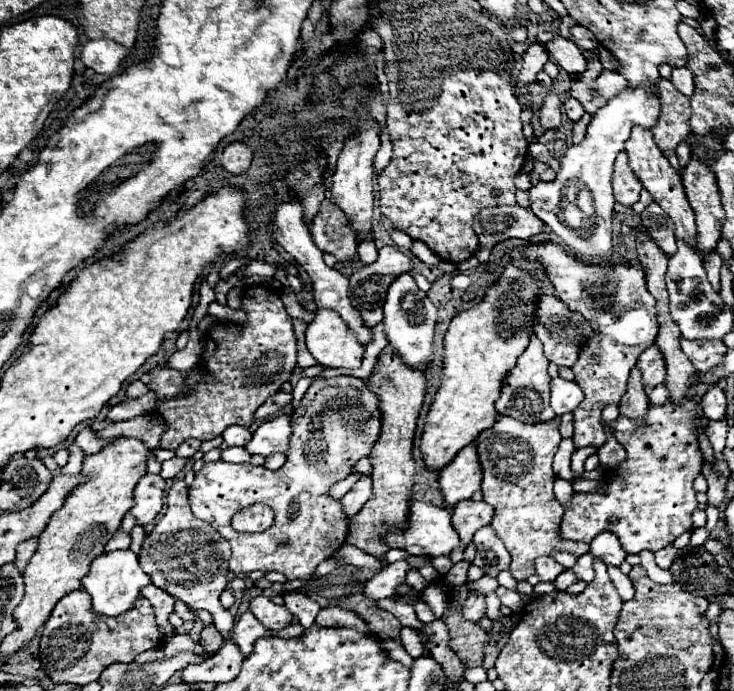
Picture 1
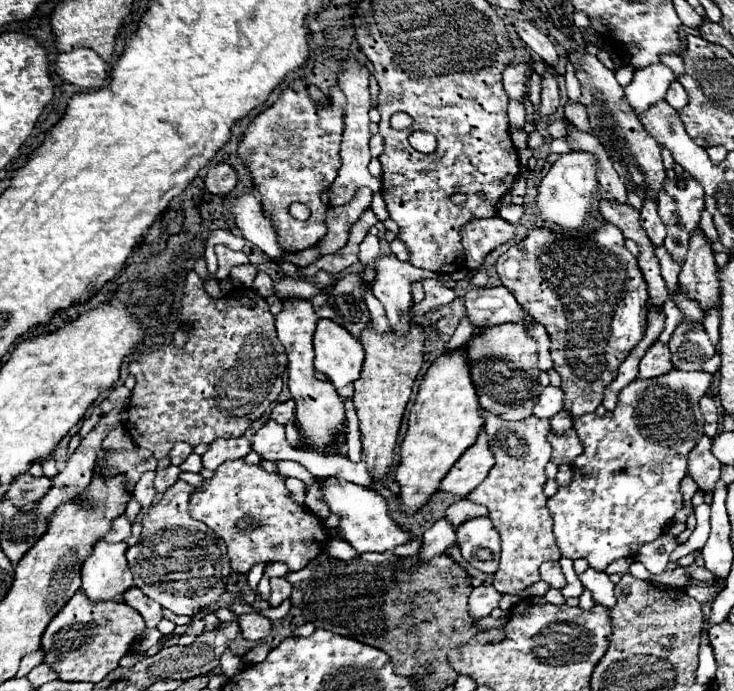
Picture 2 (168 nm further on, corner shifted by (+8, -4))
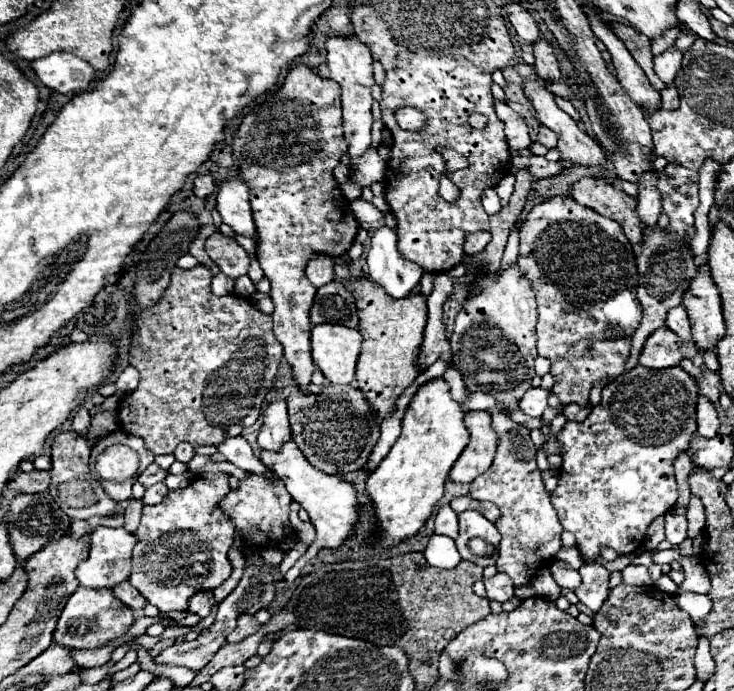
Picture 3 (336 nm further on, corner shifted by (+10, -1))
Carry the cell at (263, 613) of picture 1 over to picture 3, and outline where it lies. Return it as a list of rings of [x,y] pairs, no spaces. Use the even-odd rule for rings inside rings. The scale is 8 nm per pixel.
[[[241,614],[241,618],[237,618],[237,628],[229,634],[227,642],[241,642],[243,638],[255,634],[259,628],[261,628],[261,624],[257,622],[255,616],[247,616],[247,614],[243,616],[243,614]]]

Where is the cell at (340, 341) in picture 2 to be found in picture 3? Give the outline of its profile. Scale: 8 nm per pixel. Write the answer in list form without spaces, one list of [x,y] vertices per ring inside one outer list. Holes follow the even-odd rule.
[[[317,324],[311,330],[315,366],[331,384],[351,384],[361,350],[361,334],[341,324]]]

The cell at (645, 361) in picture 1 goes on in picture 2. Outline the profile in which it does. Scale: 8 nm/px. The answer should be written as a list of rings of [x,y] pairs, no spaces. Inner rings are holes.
[[[655,341],[639,363],[639,377],[651,379],[651,377],[665,375],[671,369],[673,369],[673,361],[671,361],[669,347],[663,345],[661,341]]]

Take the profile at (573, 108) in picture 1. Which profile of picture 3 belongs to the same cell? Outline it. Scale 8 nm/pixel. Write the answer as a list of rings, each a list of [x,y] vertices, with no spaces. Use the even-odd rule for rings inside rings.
[[[541,126],[541,128],[539,128],[539,134],[537,134],[537,142],[545,144],[547,148],[555,148],[555,146],[557,146],[557,136],[555,136],[549,128]]]

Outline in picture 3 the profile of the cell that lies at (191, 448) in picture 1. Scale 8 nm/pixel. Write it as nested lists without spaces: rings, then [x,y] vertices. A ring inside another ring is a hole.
[[[181,442],[177,448],[175,448],[175,458],[179,460],[179,462],[189,462],[191,458],[193,458],[193,446],[191,444],[187,444],[187,442]]]

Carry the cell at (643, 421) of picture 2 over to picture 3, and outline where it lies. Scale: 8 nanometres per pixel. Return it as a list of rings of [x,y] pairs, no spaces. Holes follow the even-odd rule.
[[[635,366],[603,388],[601,404],[593,406],[591,414],[583,422],[567,422],[563,426],[557,436],[563,446],[563,466],[559,470],[559,484],[553,492],[555,510],[563,530],[575,536],[577,550],[585,564],[595,564],[603,546],[613,548],[617,554],[635,552],[639,544],[643,544],[649,524],[675,506],[677,484],[673,462],[679,454],[689,450],[689,442],[695,438],[697,396],[699,388],[693,376],[687,374],[681,366],[665,370]]]

